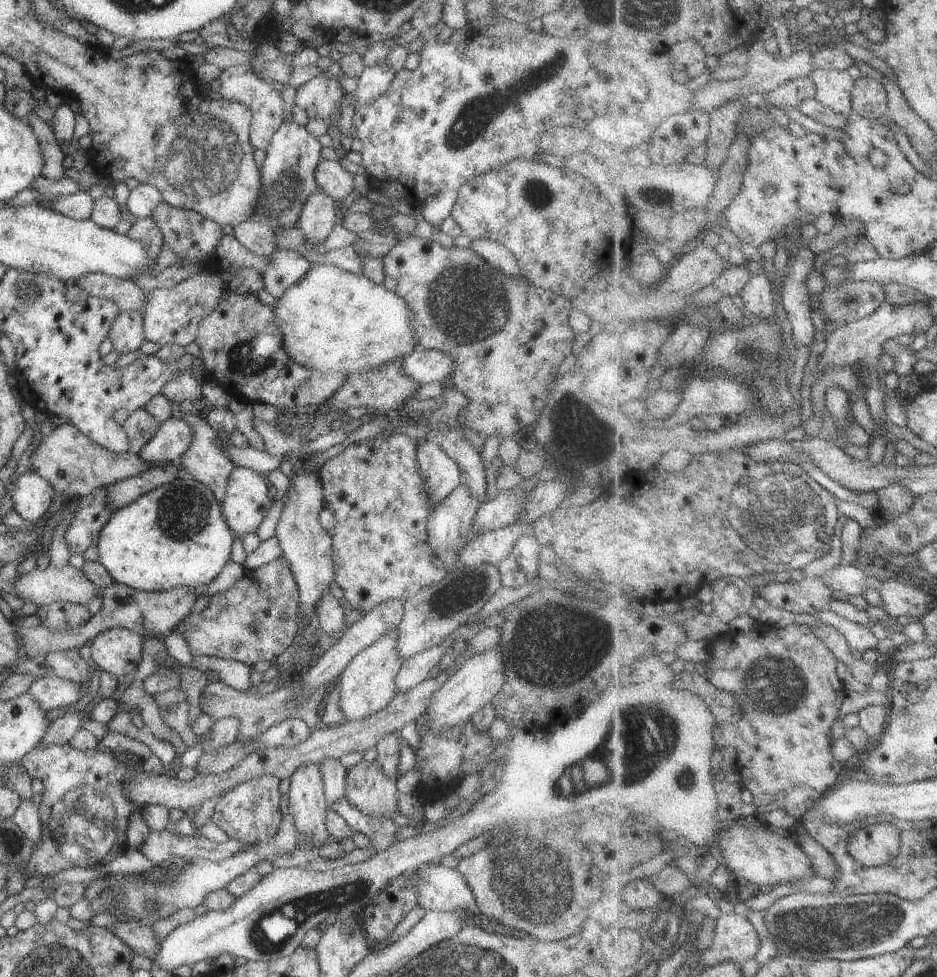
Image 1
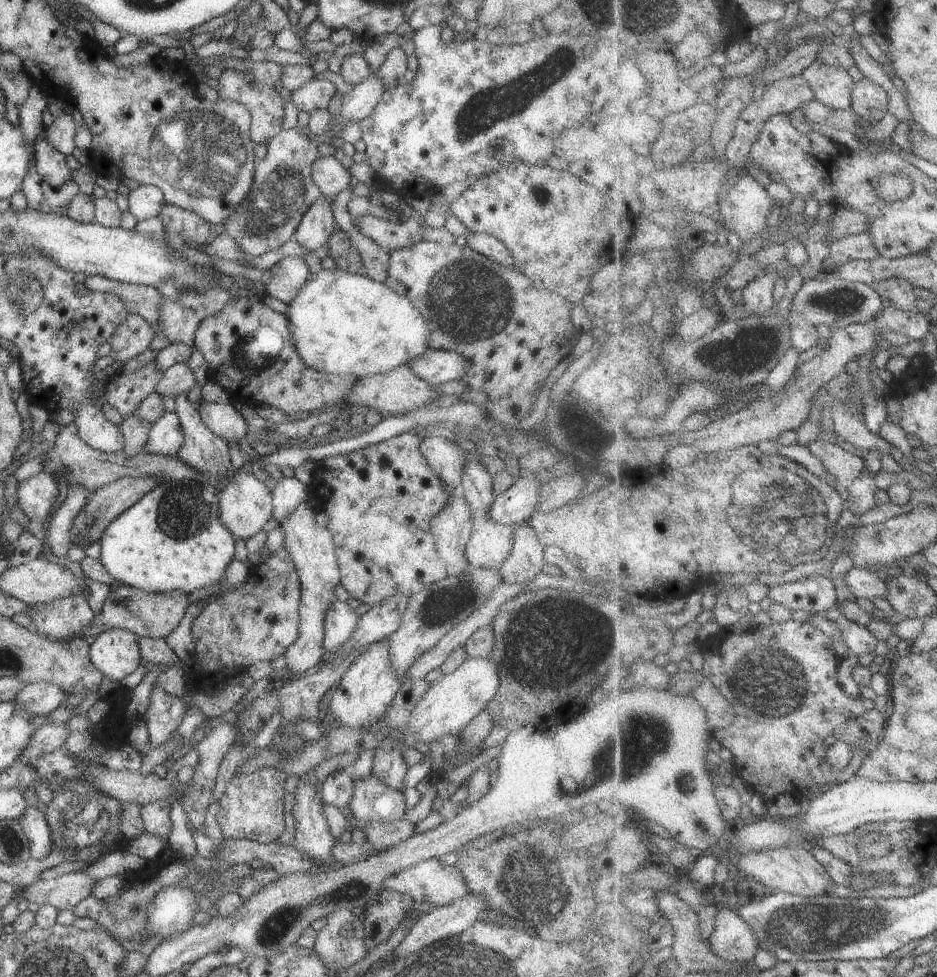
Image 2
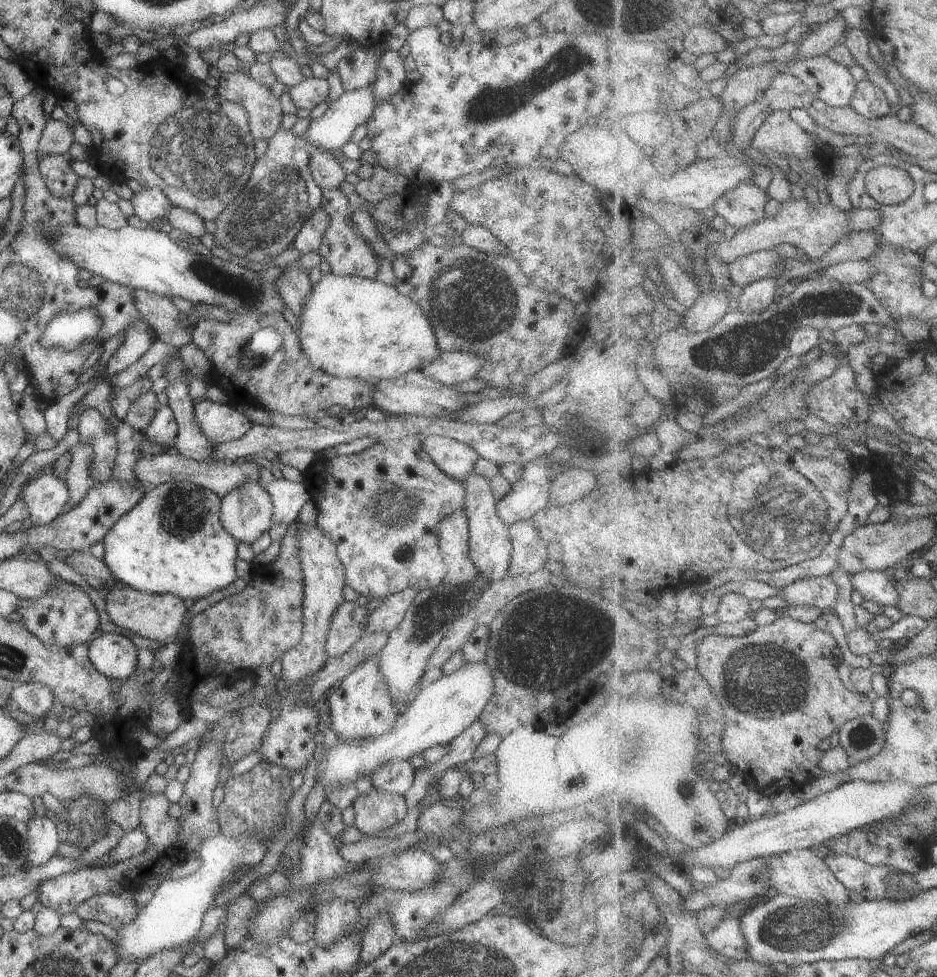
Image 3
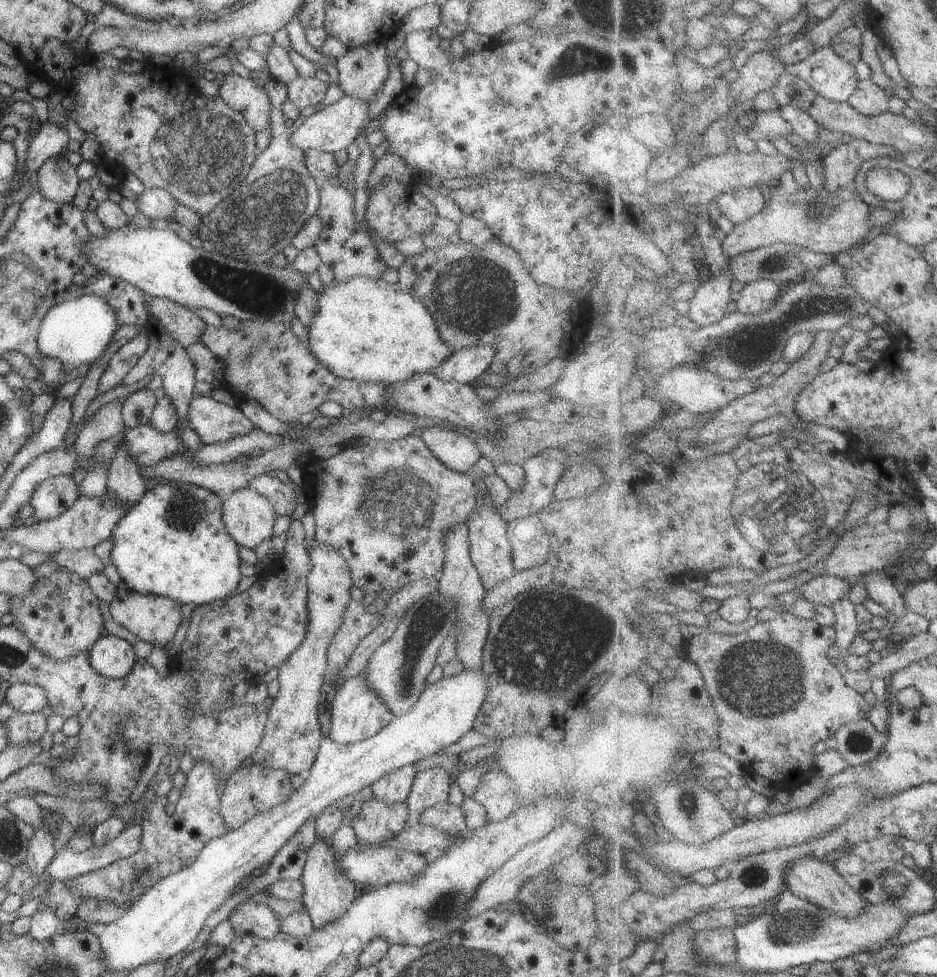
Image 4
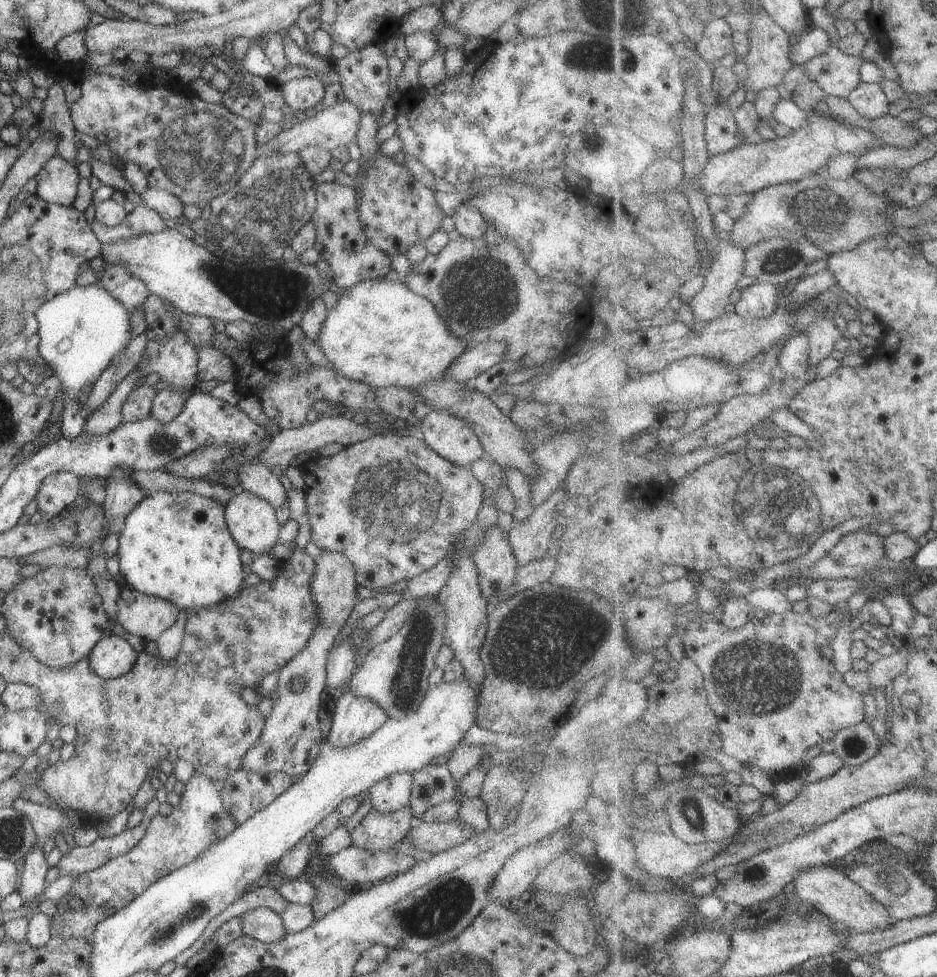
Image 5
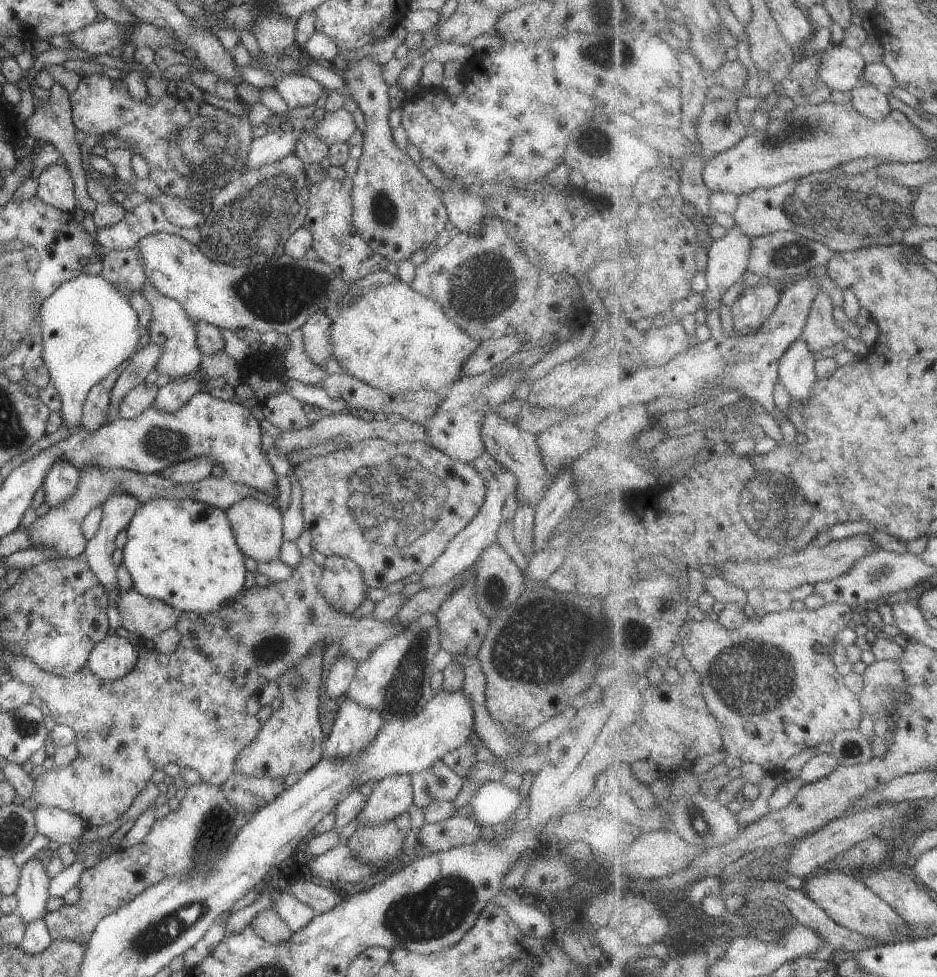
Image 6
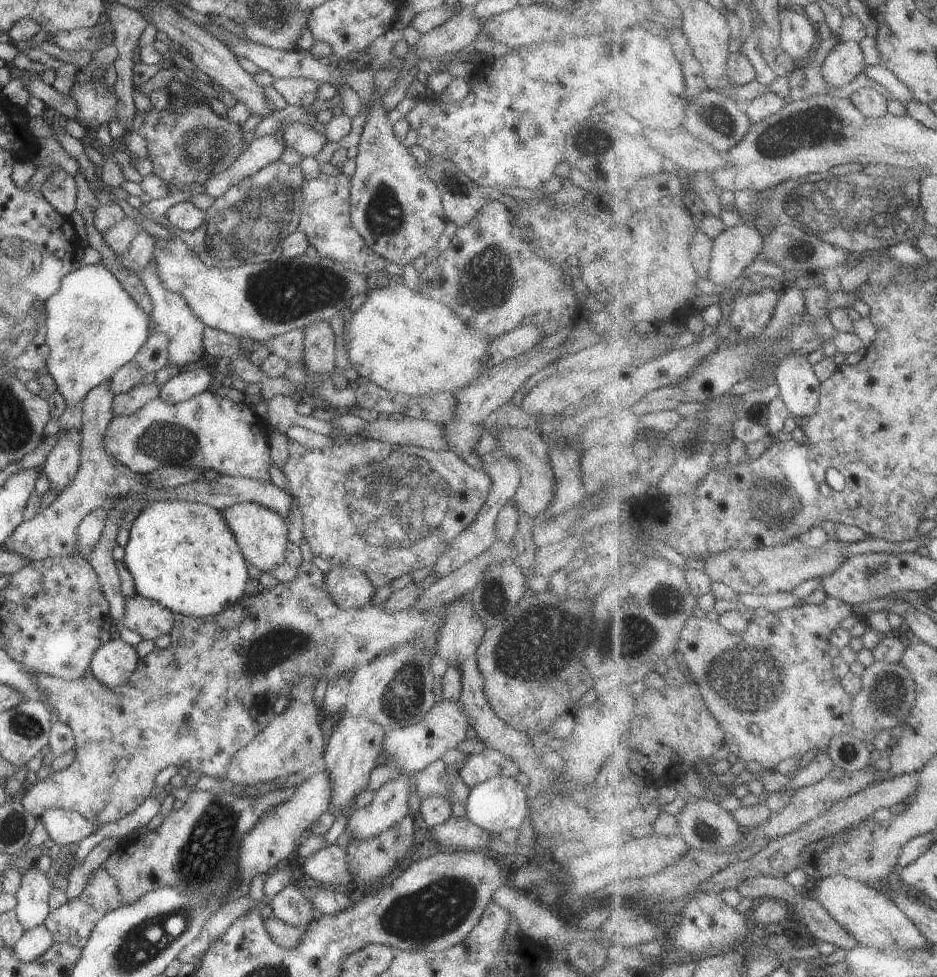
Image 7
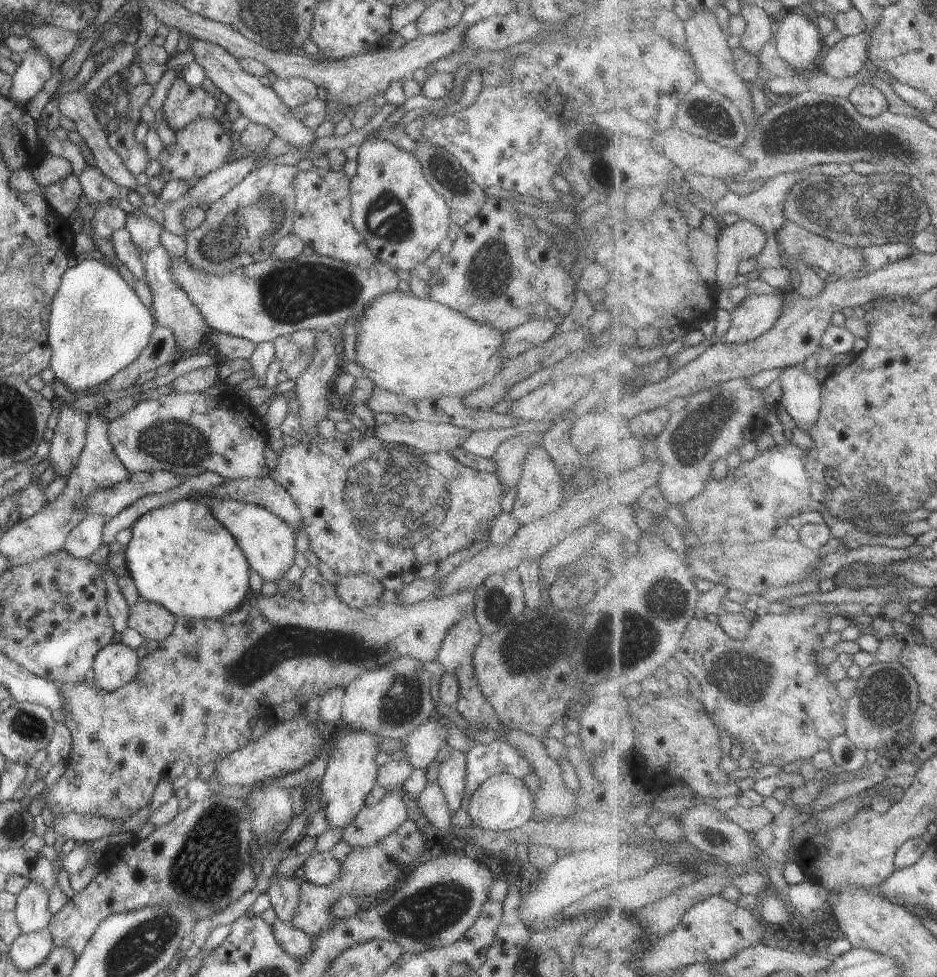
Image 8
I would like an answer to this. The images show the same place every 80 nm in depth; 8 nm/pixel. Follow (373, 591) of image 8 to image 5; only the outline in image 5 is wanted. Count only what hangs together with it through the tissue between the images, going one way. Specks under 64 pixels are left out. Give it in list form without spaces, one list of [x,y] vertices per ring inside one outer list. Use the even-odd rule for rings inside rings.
[[[322,552],[316,562],[316,574],[312,576],[312,596],[318,604],[318,626],[314,630],[308,644],[302,652],[294,656],[286,666],[281,669],[278,687],[274,696],[272,712],[265,718],[264,729],[258,736],[256,744],[244,754],[241,767],[246,772],[258,772],[258,774],[284,773],[288,777],[304,775],[312,767],[316,758],[320,755],[324,736],[320,728],[318,714],[320,714],[320,698],[326,685],[327,659],[334,639],[342,630],[342,627],[351,615],[358,601],[358,580],[356,580],[356,570],[354,564],[347,557],[338,552]]]

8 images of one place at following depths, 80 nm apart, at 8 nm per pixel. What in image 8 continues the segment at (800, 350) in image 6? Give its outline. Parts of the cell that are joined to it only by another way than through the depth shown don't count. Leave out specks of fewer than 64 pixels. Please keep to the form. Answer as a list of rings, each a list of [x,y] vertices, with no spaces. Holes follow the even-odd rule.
[[[804,365],[787,367],[781,384],[784,392],[780,402],[794,418],[797,428],[809,432],[821,419],[824,384]]]

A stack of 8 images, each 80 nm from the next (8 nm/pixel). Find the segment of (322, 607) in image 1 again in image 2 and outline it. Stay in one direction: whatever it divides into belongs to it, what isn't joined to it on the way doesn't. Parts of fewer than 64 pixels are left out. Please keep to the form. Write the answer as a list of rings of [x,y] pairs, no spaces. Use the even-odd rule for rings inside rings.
[[[336,599],[331,607],[325,612],[324,628],[325,637],[323,647],[326,654],[332,654],[342,646],[343,642],[352,634],[356,628],[359,618],[355,610],[348,603]]]

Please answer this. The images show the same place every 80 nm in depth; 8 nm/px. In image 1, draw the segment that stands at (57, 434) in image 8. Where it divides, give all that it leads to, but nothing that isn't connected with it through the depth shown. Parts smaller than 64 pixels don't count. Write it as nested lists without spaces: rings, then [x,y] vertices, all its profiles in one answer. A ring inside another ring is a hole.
[[[27,472],[18,476],[14,484],[7,483],[12,495],[12,508],[24,519],[40,524],[56,497],[54,486],[39,474]]]

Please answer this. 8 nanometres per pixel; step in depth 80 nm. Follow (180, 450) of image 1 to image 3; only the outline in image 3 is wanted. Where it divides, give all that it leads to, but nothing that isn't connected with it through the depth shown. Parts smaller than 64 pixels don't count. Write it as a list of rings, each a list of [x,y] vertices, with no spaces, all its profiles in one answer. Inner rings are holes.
[[[161,405],[152,422],[144,428],[147,438],[166,450],[174,450],[178,431],[175,414],[169,406],[165,405]]]

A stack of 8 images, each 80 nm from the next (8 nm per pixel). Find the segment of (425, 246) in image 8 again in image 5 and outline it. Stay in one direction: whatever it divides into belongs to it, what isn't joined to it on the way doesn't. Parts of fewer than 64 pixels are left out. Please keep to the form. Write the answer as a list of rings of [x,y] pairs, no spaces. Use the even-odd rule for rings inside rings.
[[[372,43],[350,51],[347,56],[334,62],[335,76],[343,88],[343,93],[350,102],[353,102],[362,113],[370,112],[380,120],[383,107],[392,92],[393,83],[388,72],[388,59],[384,54],[384,43]],[[376,150],[376,160],[366,170],[366,178],[360,184],[357,197],[358,220],[364,236],[390,258],[406,255],[414,244],[426,242],[432,235],[442,230],[442,221],[447,216],[434,196],[435,190],[428,188],[414,178],[405,164],[397,164],[394,155],[388,156]]]

